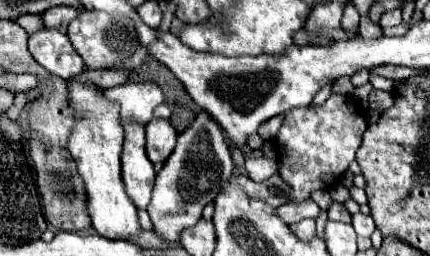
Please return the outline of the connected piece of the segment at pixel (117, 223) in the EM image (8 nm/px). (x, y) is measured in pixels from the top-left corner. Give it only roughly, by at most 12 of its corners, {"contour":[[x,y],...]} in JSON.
{"contour":[[69,82],[69,152],[99,236],[141,234],[121,180],[117,104]]}

